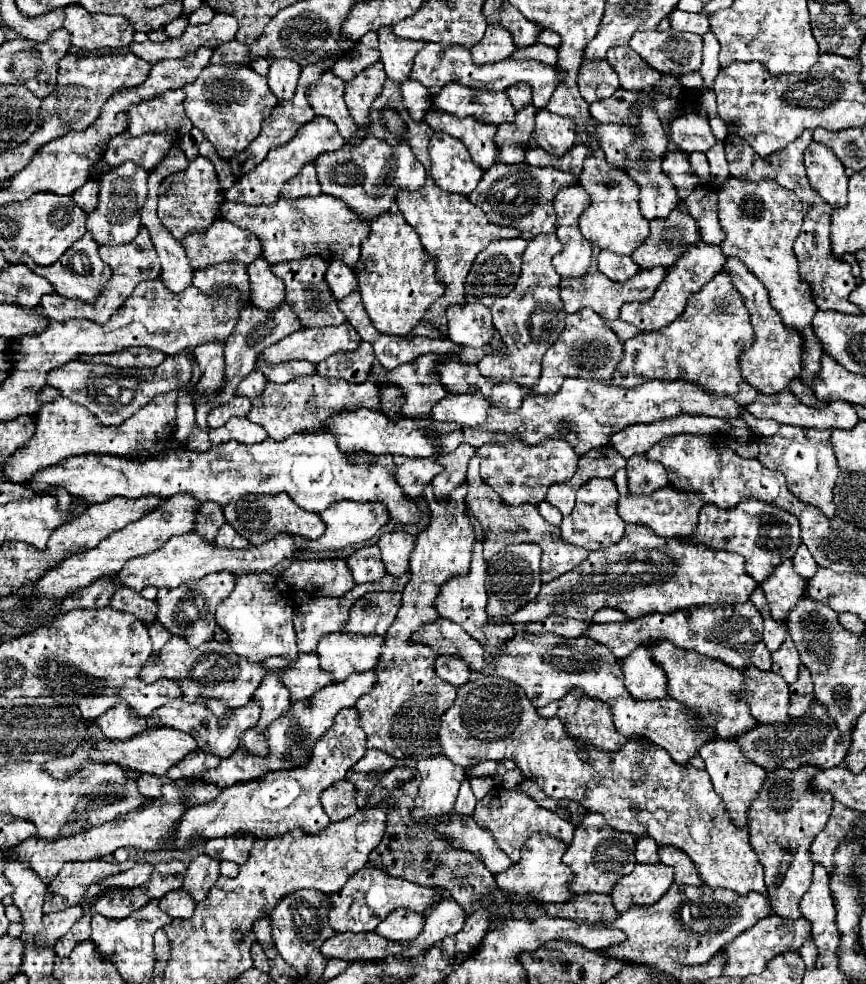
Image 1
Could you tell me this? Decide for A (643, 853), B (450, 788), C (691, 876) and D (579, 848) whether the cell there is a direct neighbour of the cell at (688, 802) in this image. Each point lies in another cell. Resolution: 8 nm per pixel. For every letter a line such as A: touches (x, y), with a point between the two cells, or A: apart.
A: touches (650, 838)
B: touches (452, 761)
C: touches (688, 856)
D: touches (612, 826)

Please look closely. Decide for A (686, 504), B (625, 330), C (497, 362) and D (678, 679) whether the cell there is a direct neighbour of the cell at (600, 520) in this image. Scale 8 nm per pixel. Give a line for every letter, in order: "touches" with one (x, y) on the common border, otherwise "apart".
A: touches (618, 513)
B: apart
C: apart
D: apart

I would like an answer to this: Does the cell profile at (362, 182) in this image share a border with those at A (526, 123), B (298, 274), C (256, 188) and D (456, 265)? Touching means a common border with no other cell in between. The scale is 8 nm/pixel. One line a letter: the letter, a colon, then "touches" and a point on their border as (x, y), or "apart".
A: apart
B: apart
C: touches (329, 151)
D: touches (409, 191)

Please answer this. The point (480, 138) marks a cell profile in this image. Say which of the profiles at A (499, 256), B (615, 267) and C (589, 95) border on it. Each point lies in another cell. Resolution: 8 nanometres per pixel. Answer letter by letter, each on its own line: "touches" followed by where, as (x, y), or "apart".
A: apart
B: apart
C: apart

